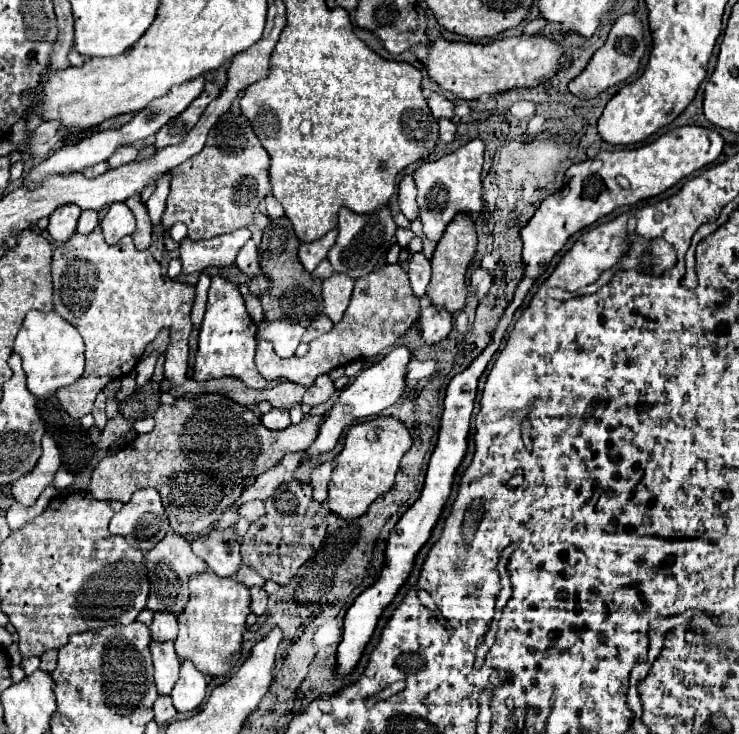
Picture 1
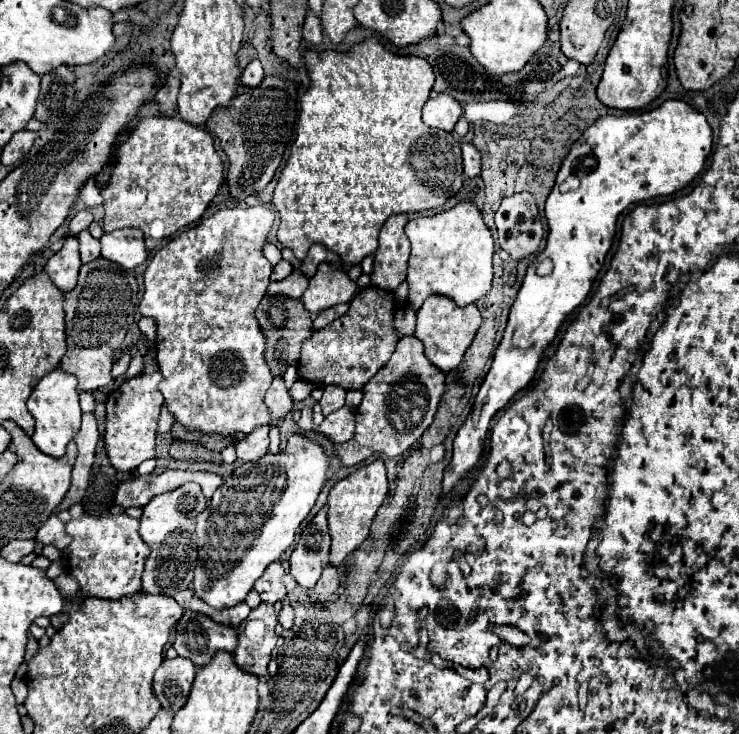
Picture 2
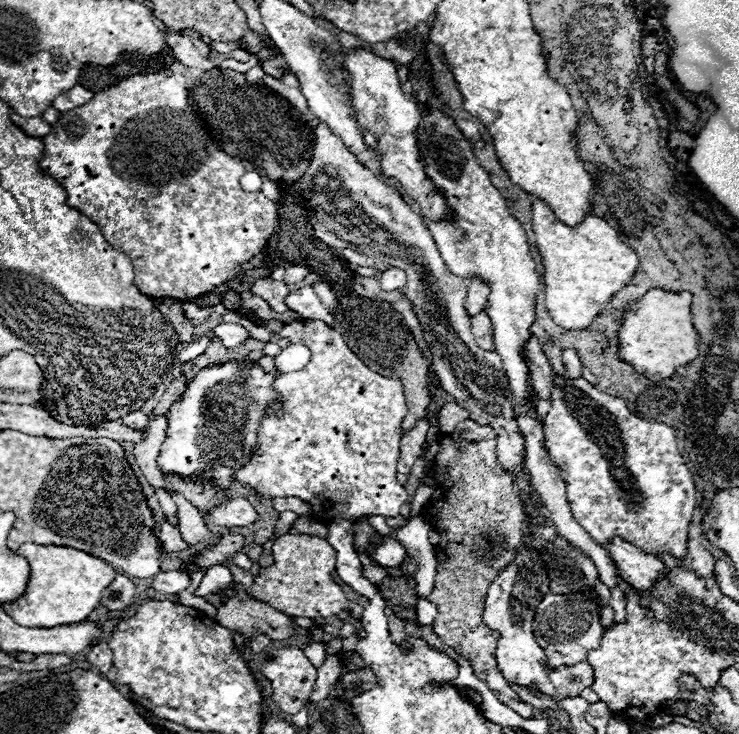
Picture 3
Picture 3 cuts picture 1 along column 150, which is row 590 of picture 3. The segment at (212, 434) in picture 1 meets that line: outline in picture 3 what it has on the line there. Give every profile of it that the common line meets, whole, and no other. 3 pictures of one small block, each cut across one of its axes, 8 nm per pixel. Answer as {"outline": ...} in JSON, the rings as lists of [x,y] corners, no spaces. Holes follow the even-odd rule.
{"outline":[[[444,434],[434,444],[430,444],[424,454],[426,468],[420,478],[420,484],[432,488],[432,498],[424,504],[424,510],[440,510],[440,514],[430,524],[432,530],[440,536],[440,542],[436,544],[438,574],[434,578],[434,588],[426,598],[438,608],[438,616],[432,626],[442,644],[464,656],[472,664],[476,678],[486,682],[486,686],[502,704],[512,708],[522,718],[532,718],[532,706],[535,709],[558,710],[558,704],[547,696],[537,697],[528,692],[527,688],[508,684],[504,680],[504,676],[496,670],[494,660],[498,634],[494,634],[482,620],[486,592],[492,580],[500,572],[504,572],[504,568],[512,564],[518,554],[524,522],[519,492],[531,485],[530,475],[525,468],[517,475],[511,475],[498,468],[494,448],[494,440],[466,442],[462,448],[458,448],[452,436]]]}

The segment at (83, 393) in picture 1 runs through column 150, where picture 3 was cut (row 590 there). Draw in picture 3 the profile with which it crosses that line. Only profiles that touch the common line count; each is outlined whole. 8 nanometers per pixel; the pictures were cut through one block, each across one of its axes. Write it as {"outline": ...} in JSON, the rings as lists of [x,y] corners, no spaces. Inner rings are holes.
{"outline":[[[280,536],[272,544],[274,564],[260,570],[260,576],[254,580],[252,594],[254,598],[270,604],[272,608],[290,614],[290,616],[310,616],[310,618],[328,618],[350,608],[350,616],[360,620],[364,608],[344,596],[338,584],[332,580],[332,570],[336,562],[336,552],[324,538],[316,536]]]}

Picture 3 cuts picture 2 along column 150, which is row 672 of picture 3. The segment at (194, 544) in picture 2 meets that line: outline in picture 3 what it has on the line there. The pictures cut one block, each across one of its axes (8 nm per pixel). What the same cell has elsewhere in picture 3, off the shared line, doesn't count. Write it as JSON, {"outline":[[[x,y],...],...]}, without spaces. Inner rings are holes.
{"outline":[[[524,546],[518,548],[518,556],[512,562],[510,568],[506,568],[488,588],[486,596],[486,608],[484,608],[484,624],[488,624],[490,630],[496,630],[498,644],[496,644],[496,666],[502,676],[510,684],[518,686],[532,686],[536,684],[542,696],[552,698],[554,702],[560,702],[566,696],[580,696],[584,688],[590,688],[594,682],[594,670],[590,668],[588,662],[580,662],[574,666],[558,666],[550,670],[546,666],[546,654],[538,646],[534,632],[532,632],[532,622],[534,622],[534,610],[536,604],[548,594],[548,578],[546,570],[542,566],[542,560],[538,558],[538,552],[526,550]]]}

